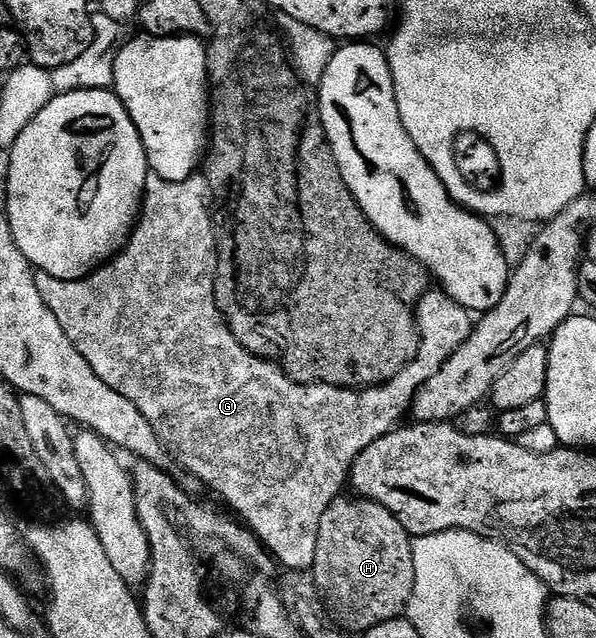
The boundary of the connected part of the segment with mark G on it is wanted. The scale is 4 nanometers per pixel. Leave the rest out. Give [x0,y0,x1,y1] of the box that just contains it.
[34,174,476,570]

